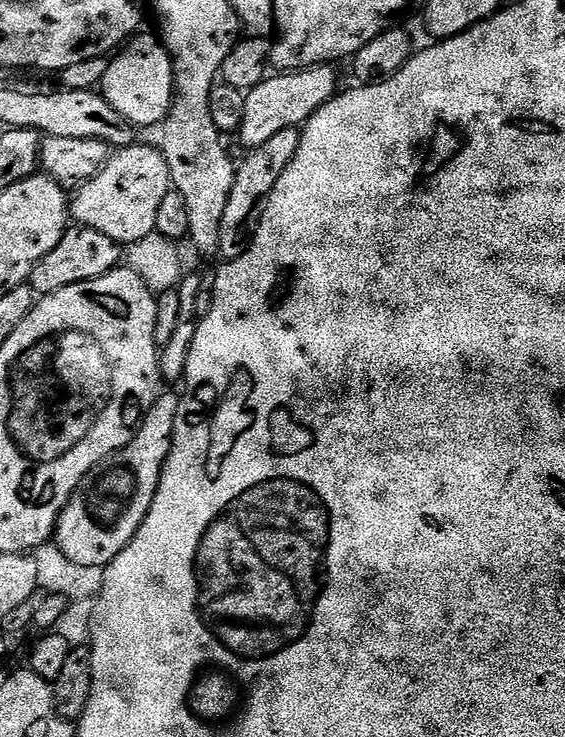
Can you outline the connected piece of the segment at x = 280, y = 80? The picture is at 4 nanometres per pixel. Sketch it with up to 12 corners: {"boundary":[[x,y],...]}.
{"boundary":[[331,63],[269,75],[246,93],[251,150],[337,95]]}

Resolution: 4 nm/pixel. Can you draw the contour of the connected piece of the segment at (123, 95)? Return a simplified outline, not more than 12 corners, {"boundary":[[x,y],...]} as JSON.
{"boundary":[[155,35],[108,60],[104,101],[140,130],[163,125],[176,75]]}

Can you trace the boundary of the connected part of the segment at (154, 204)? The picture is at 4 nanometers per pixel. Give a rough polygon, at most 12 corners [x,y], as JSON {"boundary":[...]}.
{"boundary":[[159,147],[113,151],[70,216],[127,246],[156,230],[173,191]]}

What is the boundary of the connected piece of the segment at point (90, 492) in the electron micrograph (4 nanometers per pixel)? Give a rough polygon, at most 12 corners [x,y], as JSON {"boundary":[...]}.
{"boundary":[[180,396],[60,511],[54,543],[104,568],[138,534],[172,449]]}

